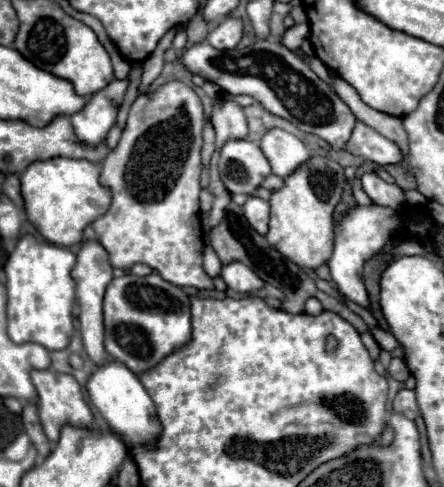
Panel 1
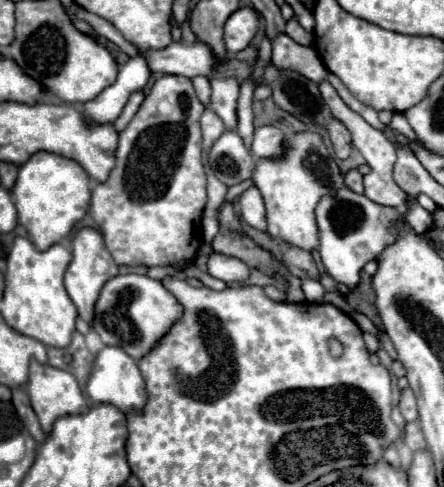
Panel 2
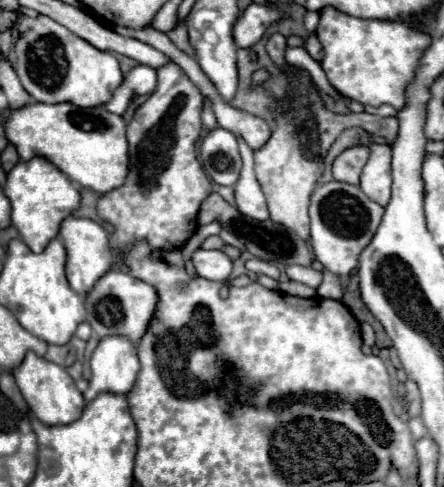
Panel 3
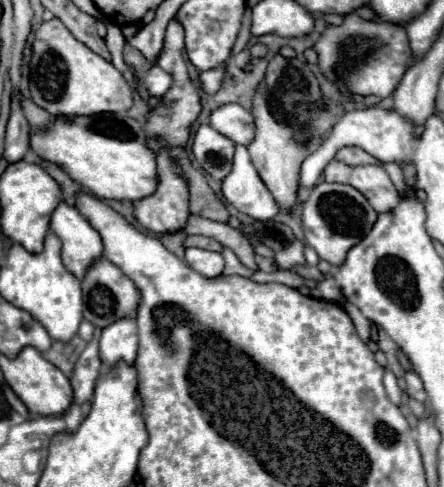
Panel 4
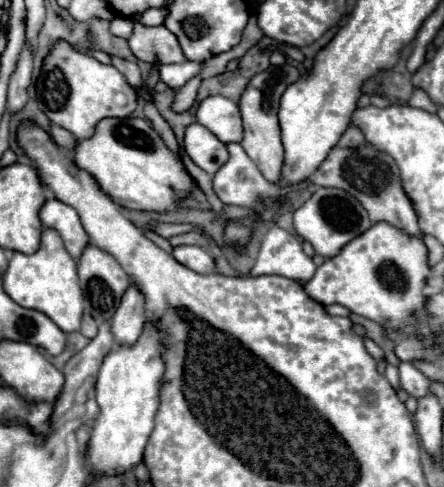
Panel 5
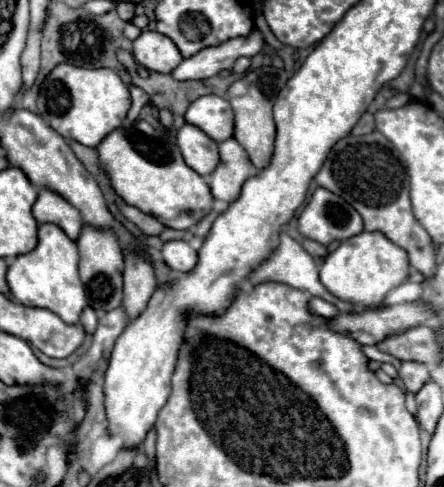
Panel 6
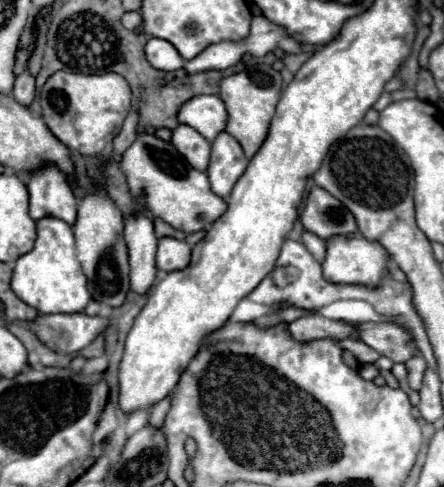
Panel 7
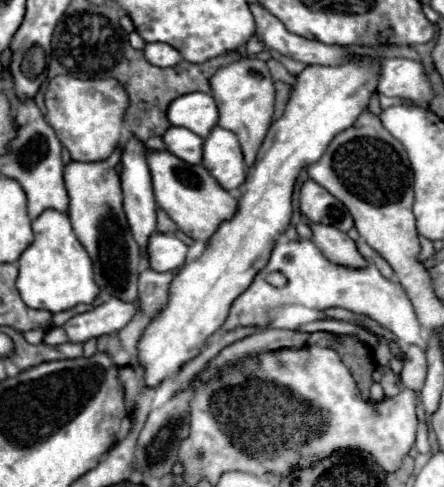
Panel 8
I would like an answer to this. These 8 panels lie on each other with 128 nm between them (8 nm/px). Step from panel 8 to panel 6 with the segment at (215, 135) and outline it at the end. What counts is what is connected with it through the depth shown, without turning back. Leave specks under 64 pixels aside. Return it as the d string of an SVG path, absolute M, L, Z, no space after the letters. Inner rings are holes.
M234 138L220 142L218 148L220 148L220 164L208 176L208 186L214 198L220 198L230 204L240 196L242 184L248 178L256 176L258 170L250 162L246 150Z

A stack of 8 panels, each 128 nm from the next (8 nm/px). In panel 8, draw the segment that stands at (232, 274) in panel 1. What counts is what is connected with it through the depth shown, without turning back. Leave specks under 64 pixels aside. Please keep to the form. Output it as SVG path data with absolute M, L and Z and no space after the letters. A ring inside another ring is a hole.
M154 234L148 244L150 254L150 268L156 272L172 272L184 266L188 246L178 240L174 234Z

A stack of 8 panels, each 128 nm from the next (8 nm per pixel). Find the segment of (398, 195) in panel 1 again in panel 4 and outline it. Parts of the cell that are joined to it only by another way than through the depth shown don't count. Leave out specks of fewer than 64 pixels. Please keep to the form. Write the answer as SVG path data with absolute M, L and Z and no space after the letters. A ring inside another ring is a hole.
M338 168L336 182L358 188L378 214L392 210L400 196L382 168Z

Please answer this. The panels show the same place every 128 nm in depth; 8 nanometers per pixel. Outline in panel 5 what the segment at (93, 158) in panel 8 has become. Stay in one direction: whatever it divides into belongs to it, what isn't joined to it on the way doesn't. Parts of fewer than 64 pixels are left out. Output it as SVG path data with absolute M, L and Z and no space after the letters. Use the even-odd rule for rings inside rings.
M56 40L52 50L48 52L48 56L44 58L42 74L36 80L36 92L38 92L38 104L40 104L42 112L54 124L58 124L58 126L66 128L68 132L72 132L78 140L84 140L84 138L92 136L94 126L102 118L126 118L136 110L136 90L126 82L126 78L114 66L102 64L96 58L92 58L84 52L78 52L66 40Z

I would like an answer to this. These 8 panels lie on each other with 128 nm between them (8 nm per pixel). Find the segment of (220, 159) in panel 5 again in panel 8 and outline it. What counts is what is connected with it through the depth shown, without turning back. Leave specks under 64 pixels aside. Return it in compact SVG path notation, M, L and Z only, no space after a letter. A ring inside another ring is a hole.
M172 126L164 134L166 148L174 154L180 156L180 160L188 164L200 164L202 162L202 138L196 136L192 130L182 128L182 126Z

